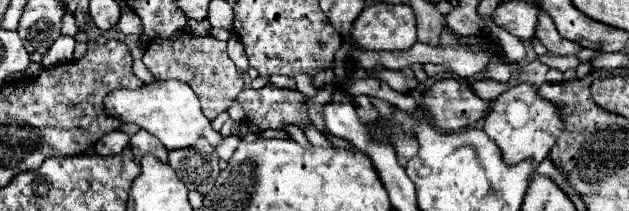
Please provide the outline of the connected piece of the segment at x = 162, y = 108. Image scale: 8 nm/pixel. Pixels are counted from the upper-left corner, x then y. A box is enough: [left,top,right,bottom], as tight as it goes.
[104,80,224,150]

